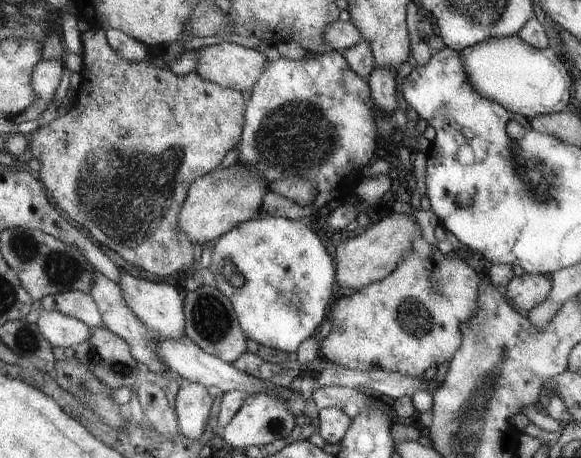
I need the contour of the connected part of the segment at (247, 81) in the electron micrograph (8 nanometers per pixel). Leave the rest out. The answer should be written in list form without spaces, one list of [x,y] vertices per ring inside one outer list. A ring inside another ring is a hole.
[[[221,42],[216,45],[209,45],[199,48],[197,51],[197,72],[203,79],[219,84],[224,88],[231,88],[235,91],[251,91],[258,82],[263,71],[267,71],[267,61],[261,52],[241,46],[235,42]]]

